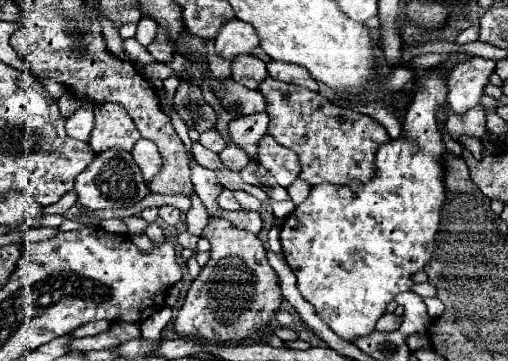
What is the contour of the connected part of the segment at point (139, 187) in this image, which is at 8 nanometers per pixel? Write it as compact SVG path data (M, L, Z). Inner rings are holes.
M108 148L98 152L94 160L88 164L80 176L76 176L74 188L78 192L78 202L90 210L116 210L116 208L130 208L138 204L150 190L146 190L146 182L142 170L134 162L132 154L120 148Z

